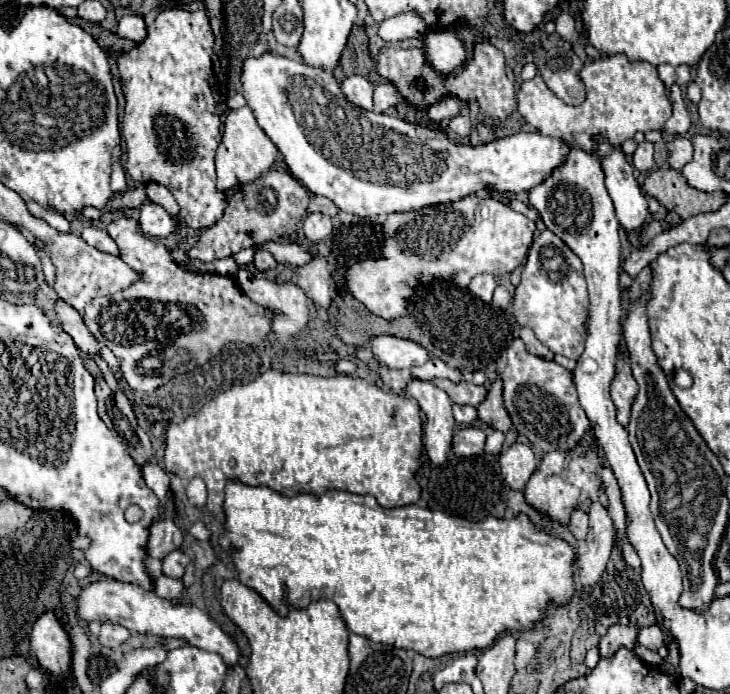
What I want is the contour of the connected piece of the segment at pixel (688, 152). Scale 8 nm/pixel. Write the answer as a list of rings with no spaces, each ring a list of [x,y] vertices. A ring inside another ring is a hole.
[[[676,137],[672,143],[668,143],[668,157],[672,169],[682,169],[688,161],[692,161],[692,141],[688,137]]]

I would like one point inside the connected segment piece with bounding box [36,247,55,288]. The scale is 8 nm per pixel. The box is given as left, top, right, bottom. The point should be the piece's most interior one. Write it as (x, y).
(48, 268)

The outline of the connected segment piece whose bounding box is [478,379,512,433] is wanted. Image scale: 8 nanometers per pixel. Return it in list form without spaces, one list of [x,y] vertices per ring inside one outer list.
[[[496,379],[488,391],[486,401],[478,407],[478,417],[488,423],[492,429],[498,429],[502,433],[508,433],[512,427],[512,421],[508,417],[508,411],[504,409],[504,399],[502,399],[502,387],[504,383]]]

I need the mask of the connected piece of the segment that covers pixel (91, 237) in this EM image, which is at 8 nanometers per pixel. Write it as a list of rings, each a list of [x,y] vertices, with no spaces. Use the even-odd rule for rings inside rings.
[[[84,227],[82,239],[84,239],[88,245],[92,245],[92,247],[96,247],[96,249],[100,249],[100,251],[118,255],[118,247],[116,247],[114,239],[112,239],[104,229],[98,229],[98,227]]]

